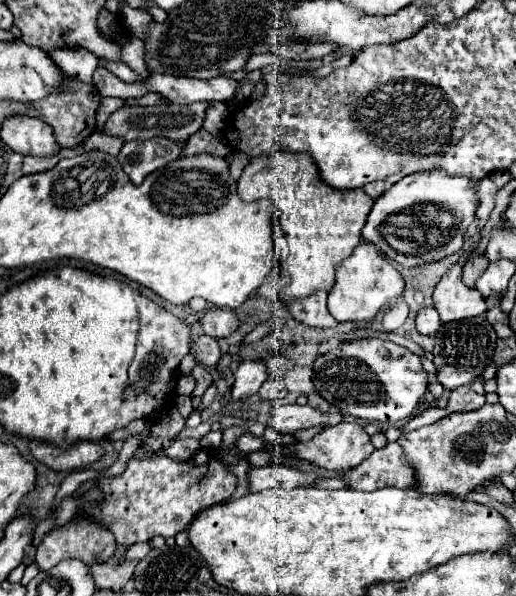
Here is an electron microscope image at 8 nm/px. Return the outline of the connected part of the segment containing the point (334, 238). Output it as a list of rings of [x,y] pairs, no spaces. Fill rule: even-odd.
[[[271,153],[251,159],[239,181],[243,201],[271,199],[275,203],[273,239],[279,247],[279,279],[265,281],[259,295],[267,299],[295,299],[313,291],[329,291],[335,283],[335,265],[351,255],[361,241],[361,229],[373,207],[363,189],[337,191],[323,183],[317,165],[307,153]],[[263,163],[267,163],[263,167]]]

